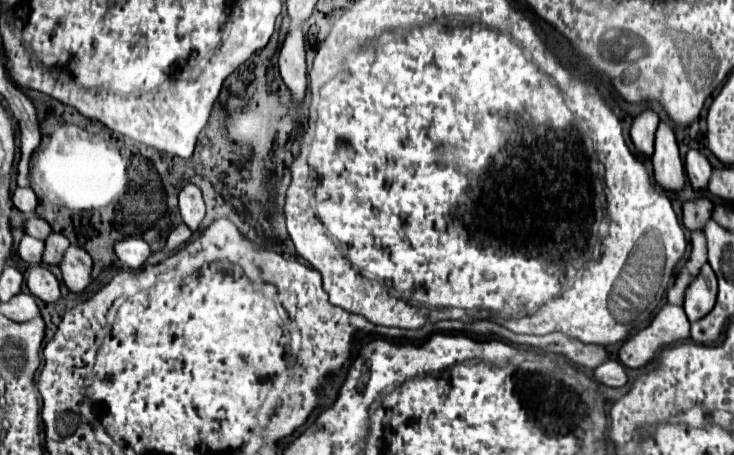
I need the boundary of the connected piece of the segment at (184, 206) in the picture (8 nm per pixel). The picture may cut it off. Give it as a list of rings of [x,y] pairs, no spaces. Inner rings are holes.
[[[186,184],[180,190],[178,198],[180,198],[182,220],[190,226],[190,230],[196,230],[204,218],[204,200],[202,200],[200,188],[194,184]]]

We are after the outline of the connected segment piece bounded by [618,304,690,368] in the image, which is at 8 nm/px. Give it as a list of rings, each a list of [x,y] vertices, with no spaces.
[[[664,304],[646,328],[634,330],[618,350],[618,358],[628,368],[650,362],[666,344],[690,338],[690,322],[682,306]]]

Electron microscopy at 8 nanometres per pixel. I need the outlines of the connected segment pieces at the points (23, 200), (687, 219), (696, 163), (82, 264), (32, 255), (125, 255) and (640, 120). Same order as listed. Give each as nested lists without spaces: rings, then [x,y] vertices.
[[[18,186],[12,194],[12,202],[18,210],[22,210],[24,214],[30,214],[36,208],[36,194],[30,188],[20,188]]]
[[[704,196],[696,198],[696,200],[686,200],[682,204],[682,212],[684,212],[684,226],[688,230],[696,230],[696,228],[704,228],[704,224],[708,222],[710,218],[710,212],[712,212],[712,202]]]
[[[690,150],[690,152],[686,154],[686,164],[684,164],[684,168],[686,168],[688,180],[690,180],[690,184],[694,186],[696,192],[700,192],[700,190],[704,190],[704,188],[708,186],[712,166],[710,166],[708,158],[706,158],[702,152]]]
[[[70,244],[62,256],[60,262],[60,270],[62,270],[62,278],[64,284],[72,290],[72,292],[82,292],[88,282],[90,282],[90,270],[92,270],[92,258],[90,254],[76,246]]]
[[[24,234],[18,244],[18,254],[28,264],[38,264],[42,260],[42,250],[44,250],[44,242],[38,238],[32,238],[28,234]]]
[[[128,236],[128,238],[122,238],[122,240],[114,242],[114,254],[118,256],[118,260],[124,266],[130,266],[130,268],[138,270],[146,262],[146,258],[150,254],[150,246],[140,236]]]
[[[652,108],[634,116],[632,128],[630,128],[630,138],[632,138],[638,152],[652,156],[652,152],[654,152],[654,132],[656,132],[658,122],[660,122],[660,118]]]

